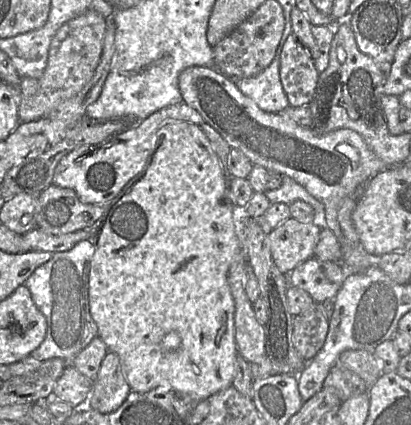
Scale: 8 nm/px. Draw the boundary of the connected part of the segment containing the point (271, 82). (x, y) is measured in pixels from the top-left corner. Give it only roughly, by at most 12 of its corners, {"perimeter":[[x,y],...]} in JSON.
{"perimeter":[[281,49],[256,76],[231,80],[261,110],[289,106],[280,81]]}

